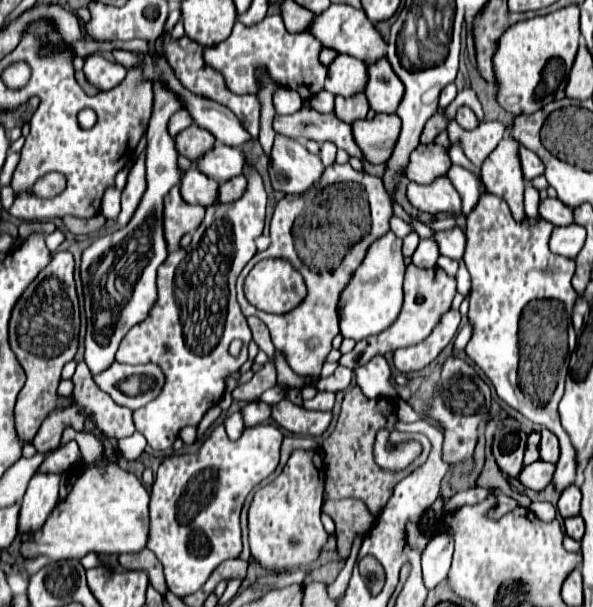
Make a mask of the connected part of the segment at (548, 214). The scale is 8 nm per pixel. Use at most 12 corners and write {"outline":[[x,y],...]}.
{"outline":[[558,198],[540,200],[538,214],[554,226],[574,222]]}

